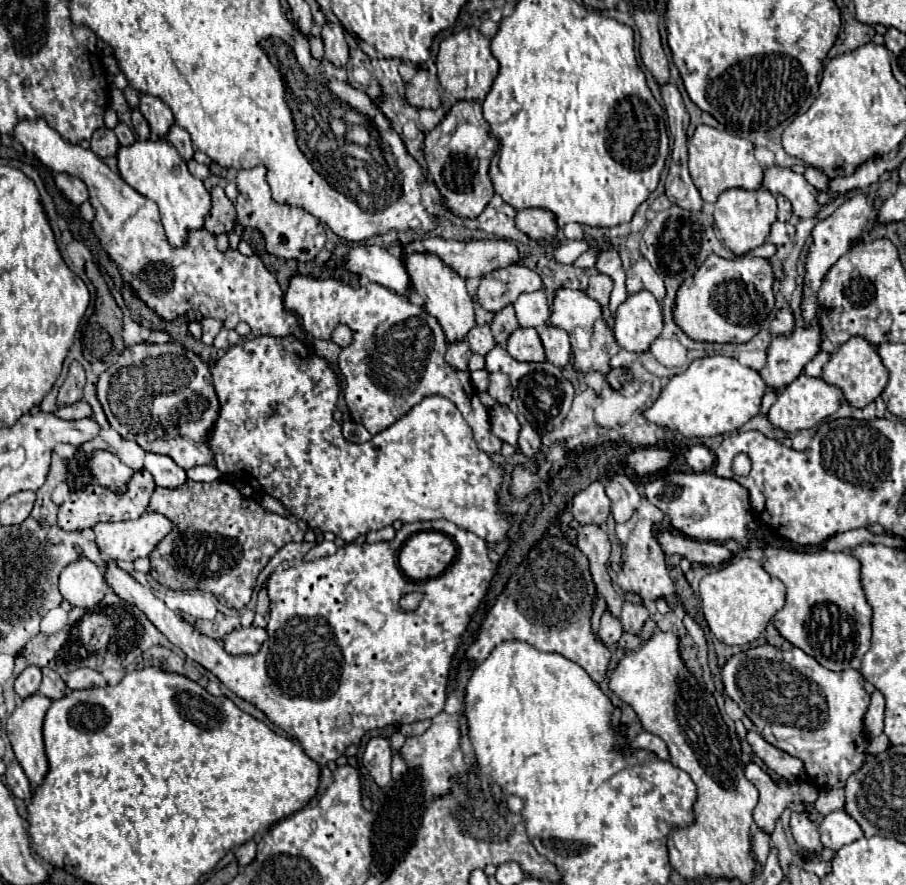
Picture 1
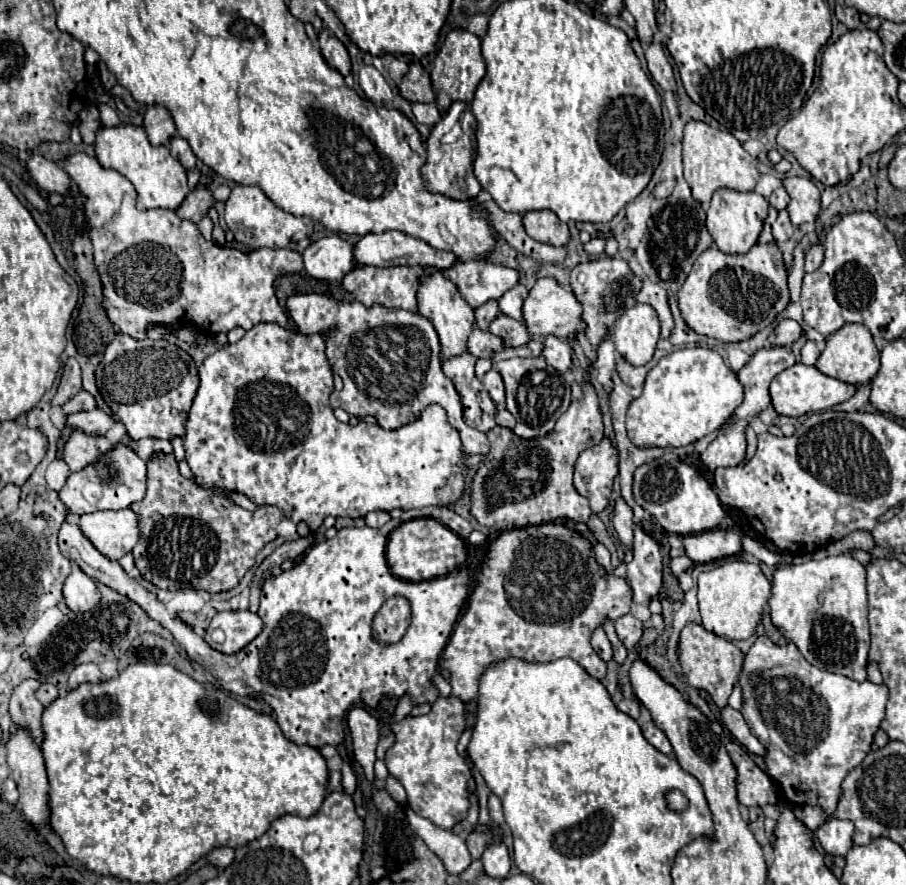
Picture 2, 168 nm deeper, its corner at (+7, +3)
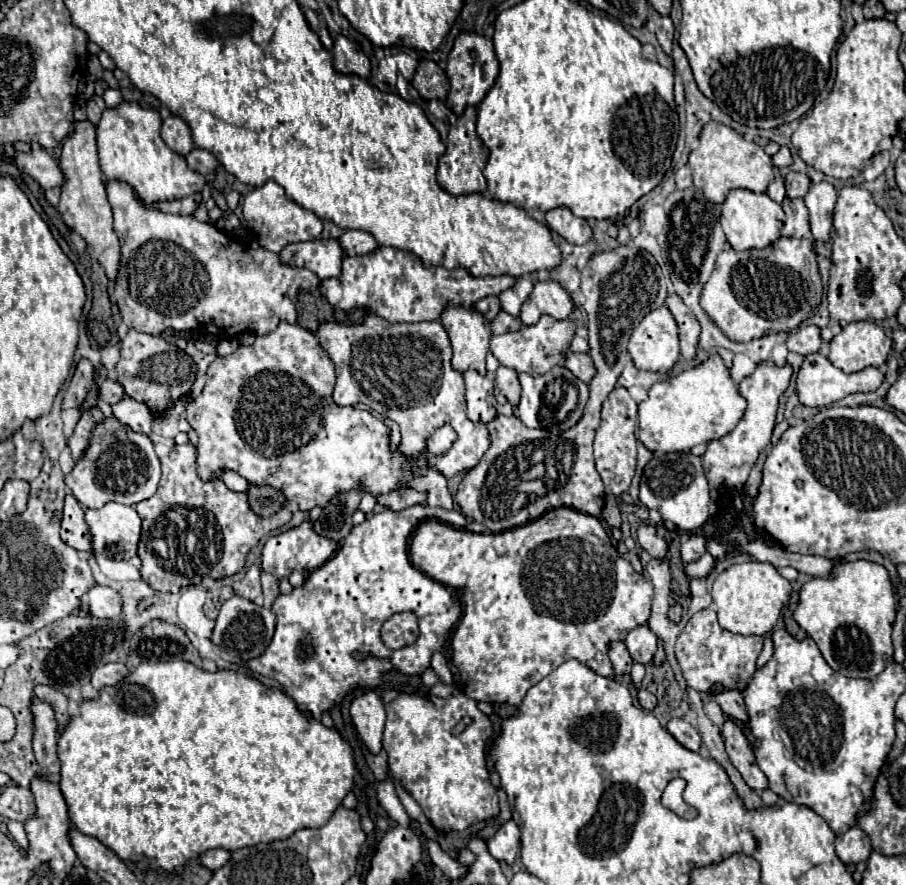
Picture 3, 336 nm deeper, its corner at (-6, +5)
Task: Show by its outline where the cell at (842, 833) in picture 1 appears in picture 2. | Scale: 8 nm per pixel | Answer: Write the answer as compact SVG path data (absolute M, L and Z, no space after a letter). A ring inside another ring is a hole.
M828 820L816 830L816 838L820 840L822 848L832 856L844 856L852 848L854 824L850 820Z

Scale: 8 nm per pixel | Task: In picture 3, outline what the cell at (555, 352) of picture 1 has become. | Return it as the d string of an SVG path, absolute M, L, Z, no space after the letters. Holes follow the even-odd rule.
M569 352L565 358L565 366L585 384L589 384L595 376L595 364L591 360L589 354L577 354L577 352Z

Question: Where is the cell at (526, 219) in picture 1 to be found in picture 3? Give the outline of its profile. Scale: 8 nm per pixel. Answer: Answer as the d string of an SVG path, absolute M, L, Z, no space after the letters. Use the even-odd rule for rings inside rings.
M553 208L545 214L547 226L571 244L587 244L593 230L585 218L577 218L569 208Z

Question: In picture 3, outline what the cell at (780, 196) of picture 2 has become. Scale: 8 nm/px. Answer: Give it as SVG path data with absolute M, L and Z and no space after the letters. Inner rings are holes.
M789 172L785 176L785 186L787 186L787 196L789 198L803 198L811 186L811 180L807 174L801 172Z

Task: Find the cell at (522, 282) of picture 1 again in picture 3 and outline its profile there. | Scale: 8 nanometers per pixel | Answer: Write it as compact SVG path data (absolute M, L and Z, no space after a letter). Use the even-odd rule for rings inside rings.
M379 246L377 250L363 254L363 256L353 256L353 258L343 258L343 272L337 278L327 278L319 284L319 294L327 298L327 302L343 312L349 312L353 308L363 308L365 312L373 314L373 316L381 316L387 322L395 324L395 322L421 322L421 320L439 320L441 312L447 308L447 302L453 306L465 306L471 308L477 300L491 296L491 294L499 294L507 288L511 288L511 284L515 284L515 278L511 276L481 276L475 278L471 276L467 270L457 268L457 270L447 270L443 266L431 266L425 268L423 262L411 254L411 252L403 252L397 248L383 248Z

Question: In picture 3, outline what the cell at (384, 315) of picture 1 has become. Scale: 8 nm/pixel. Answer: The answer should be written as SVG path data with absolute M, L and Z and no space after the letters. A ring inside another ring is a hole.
M367 316L365 324L357 324L357 326L345 326L335 322L321 324L317 330L317 338L321 346L327 350L331 362L335 364L337 384L335 384L333 400L339 406L367 404L369 408L377 410L383 418L395 420L401 426L401 444L397 448L399 454L407 458L423 458L429 468L441 472L447 478L453 478L455 474L473 468L481 460L481 456L489 448L489 432L487 426L471 422L465 414L463 374L451 368L451 344L441 322L435 320L435 322L415 322L415 324L405 324L405 322L389 324L379 316ZM445 424L449 424L457 432L455 444L443 456L429 454L427 438L431 436L431 432L435 432Z

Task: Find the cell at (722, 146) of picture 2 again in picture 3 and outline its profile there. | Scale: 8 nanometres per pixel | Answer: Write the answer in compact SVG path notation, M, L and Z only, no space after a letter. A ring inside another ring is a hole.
M719 122L705 124L699 140L699 148L689 154L689 166L693 170L693 186L703 190L707 200L723 204L729 190L747 188L751 192L765 192L769 182L775 178L771 158L755 142L747 142L733 128Z

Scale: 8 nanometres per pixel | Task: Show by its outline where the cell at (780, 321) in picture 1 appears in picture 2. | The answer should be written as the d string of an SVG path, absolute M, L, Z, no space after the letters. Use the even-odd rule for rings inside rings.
M782 320L776 326L776 330L770 334L768 340L774 346L790 346L792 342L798 340L800 332L802 332L802 328L800 328L800 324L796 320Z

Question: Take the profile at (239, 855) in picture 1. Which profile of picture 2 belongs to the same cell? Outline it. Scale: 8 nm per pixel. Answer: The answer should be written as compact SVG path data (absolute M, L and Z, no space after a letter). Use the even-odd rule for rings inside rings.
M214 848L206 858L208 858L208 862L210 864L214 864L214 866L218 866L218 868L226 868L226 866L230 866L230 862L234 862L234 848Z

